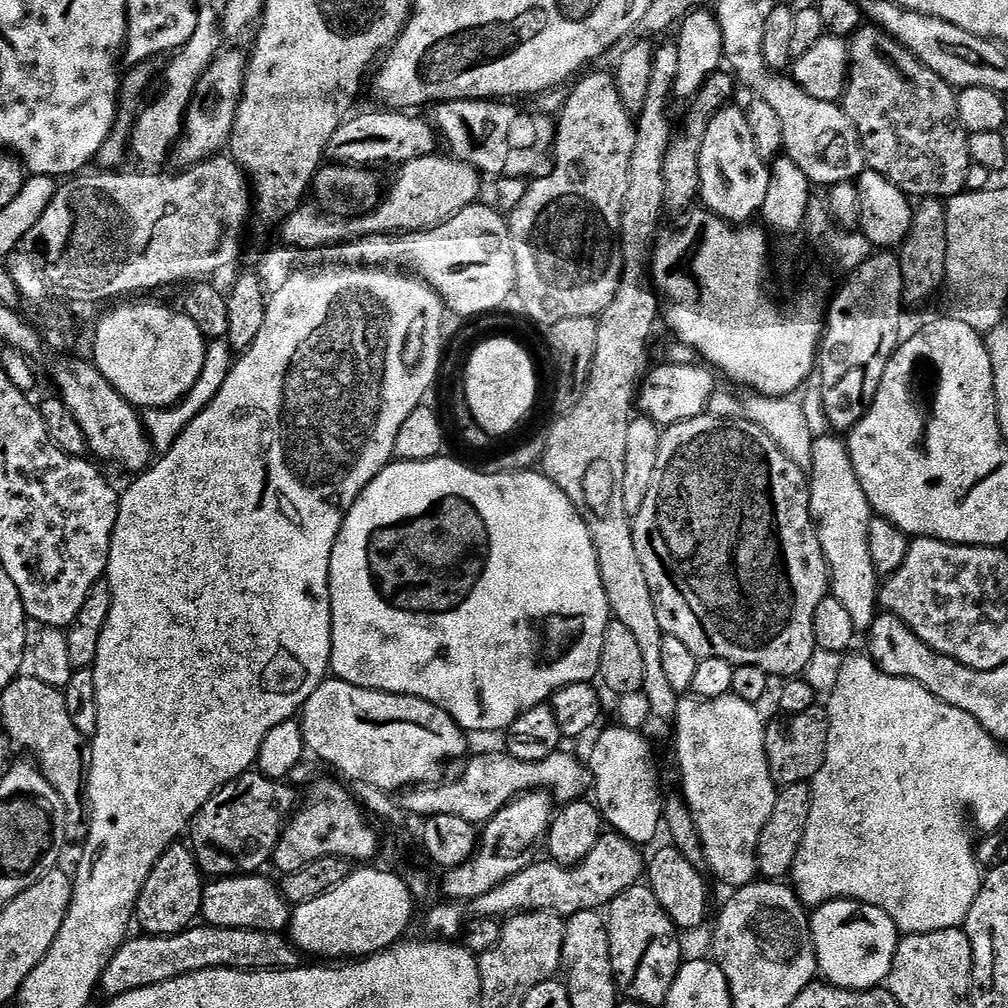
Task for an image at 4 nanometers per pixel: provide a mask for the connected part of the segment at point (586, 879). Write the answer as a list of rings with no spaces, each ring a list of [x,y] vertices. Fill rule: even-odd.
[[[605,831],[580,864],[565,866],[548,858],[533,862],[506,882],[494,886],[490,894],[471,901],[471,915],[511,918],[522,912],[557,912],[567,918],[579,912],[595,912],[611,904],[618,894],[641,883],[646,872],[646,856],[640,852],[643,851],[624,836]]]

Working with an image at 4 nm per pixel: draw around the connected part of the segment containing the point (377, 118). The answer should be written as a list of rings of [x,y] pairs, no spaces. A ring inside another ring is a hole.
[[[383,110],[384,112],[360,112],[349,115],[334,138],[330,138],[327,159],[333,164],[353,166],[399,166],[415,160],[417,156],[430,156],[437,151],[438,132],[429,121],[408,110]]]

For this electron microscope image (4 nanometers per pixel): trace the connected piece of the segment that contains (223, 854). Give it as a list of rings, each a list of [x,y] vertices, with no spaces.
[[[259,770],[243,772],[238,778],[234,778],[225,788],[220,788],[198,810],[196,819],[190,828],[190,847],[196,856],[196,861],[201,873],[208,878],[221,876],[250,876],[261,871],[264,863],[271,861],[276,854],[276,847],[280,841],[280,835],[284,832],[284,826],[290,817],[297,811],[297,789],[291,783],[271,780]]]

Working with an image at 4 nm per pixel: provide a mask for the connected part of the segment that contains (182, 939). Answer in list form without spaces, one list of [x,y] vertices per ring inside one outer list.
[[[200,922],[173,936],[136,934],[125,940],[104,967],[98,988],[101,993],[105,992],[105,997],[111,998],[211,968],[233,968],[243,972],[281,972],[301,967],[305,960],[305,953],[284,932],[230,930]]]

